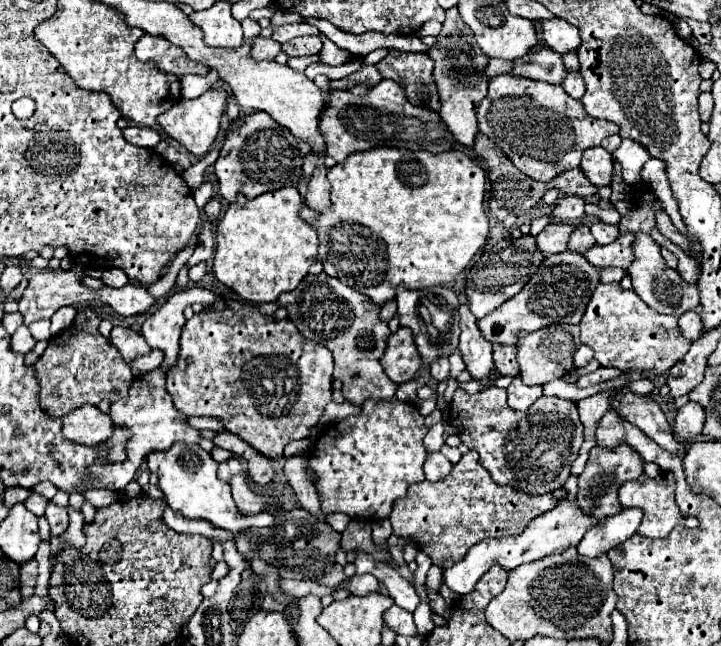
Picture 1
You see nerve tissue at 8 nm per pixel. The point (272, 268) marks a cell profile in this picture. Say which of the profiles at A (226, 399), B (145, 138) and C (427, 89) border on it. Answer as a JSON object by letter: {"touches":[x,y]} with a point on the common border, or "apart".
{"A":{"touches":[249,301]},"B":"apart","C":"apart"}

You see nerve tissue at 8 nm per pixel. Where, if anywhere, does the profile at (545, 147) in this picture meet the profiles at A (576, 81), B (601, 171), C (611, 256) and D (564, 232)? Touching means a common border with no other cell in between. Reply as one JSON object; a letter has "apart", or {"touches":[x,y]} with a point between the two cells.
{"A":{"touches":[568,94]},"B":{"touches":[586,150]},"C":"apart","D":"apart"}

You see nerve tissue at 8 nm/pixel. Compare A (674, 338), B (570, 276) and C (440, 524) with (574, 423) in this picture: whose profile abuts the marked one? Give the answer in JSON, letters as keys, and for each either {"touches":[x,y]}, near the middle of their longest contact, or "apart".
{"A":"apart","B":"apart","C":{"touches":[504,485]}}

